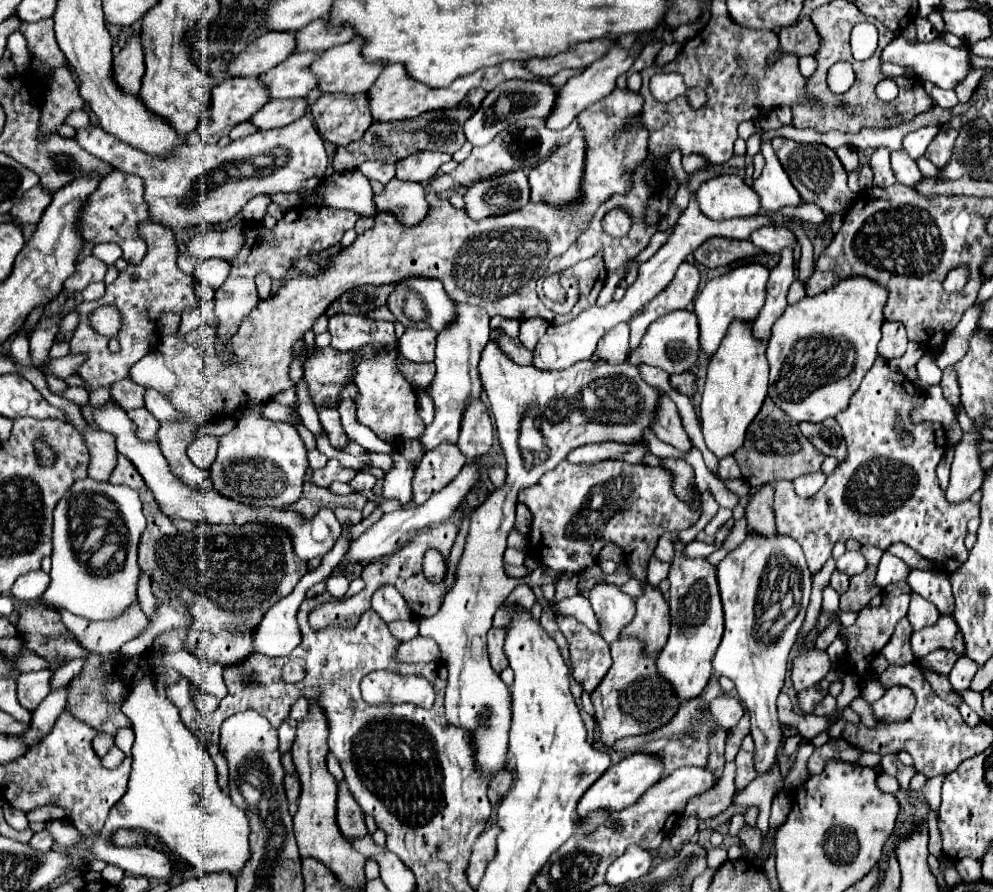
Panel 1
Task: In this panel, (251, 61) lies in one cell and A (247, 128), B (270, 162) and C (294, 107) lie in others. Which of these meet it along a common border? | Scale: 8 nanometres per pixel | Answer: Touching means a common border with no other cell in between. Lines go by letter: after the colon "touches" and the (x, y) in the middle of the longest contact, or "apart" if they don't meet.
A: apart
B: apart
C: apart

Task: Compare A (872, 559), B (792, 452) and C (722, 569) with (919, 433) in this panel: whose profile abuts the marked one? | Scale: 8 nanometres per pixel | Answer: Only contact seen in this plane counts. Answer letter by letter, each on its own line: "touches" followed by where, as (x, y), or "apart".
A: touches (873, 545)
B: touches (782, 479)
C: touches (800, 546)

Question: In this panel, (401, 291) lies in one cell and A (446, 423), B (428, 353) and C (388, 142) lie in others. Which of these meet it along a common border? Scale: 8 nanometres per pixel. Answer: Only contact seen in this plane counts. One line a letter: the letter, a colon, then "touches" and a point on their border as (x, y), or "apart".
A: touches (452, 321)
B: touches (423, 328)
C: apart

